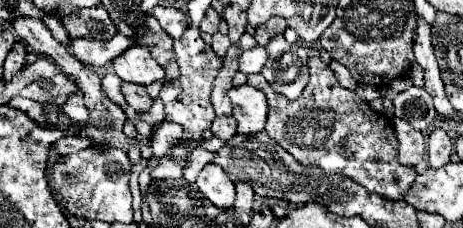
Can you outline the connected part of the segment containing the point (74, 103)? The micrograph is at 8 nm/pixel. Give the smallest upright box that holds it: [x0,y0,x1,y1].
[63,91,89,121]

